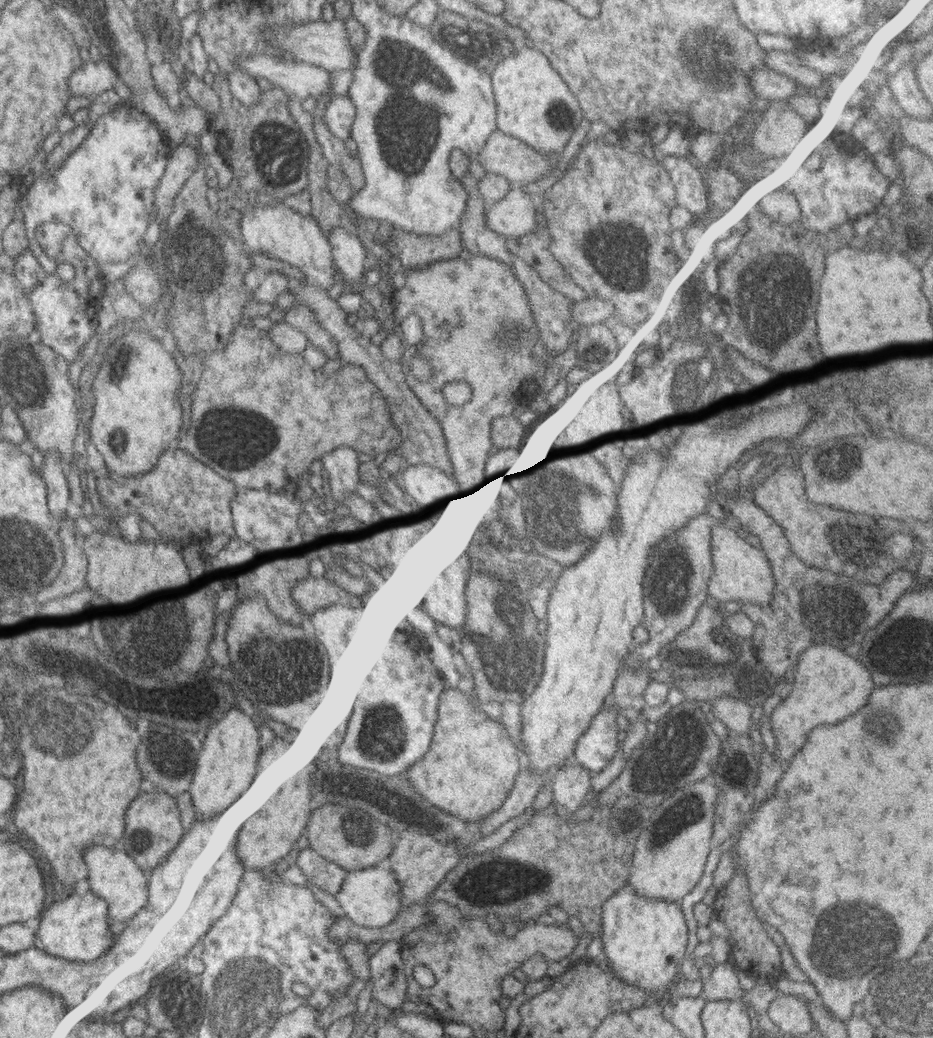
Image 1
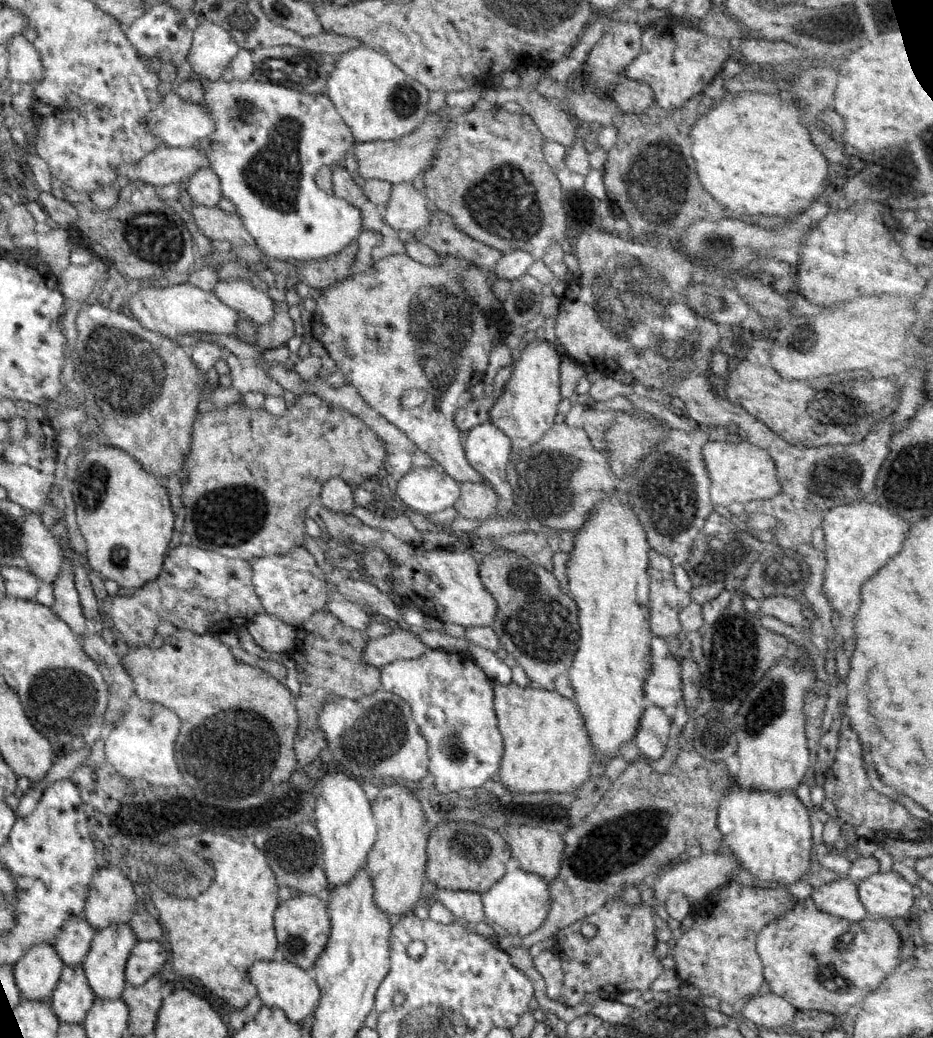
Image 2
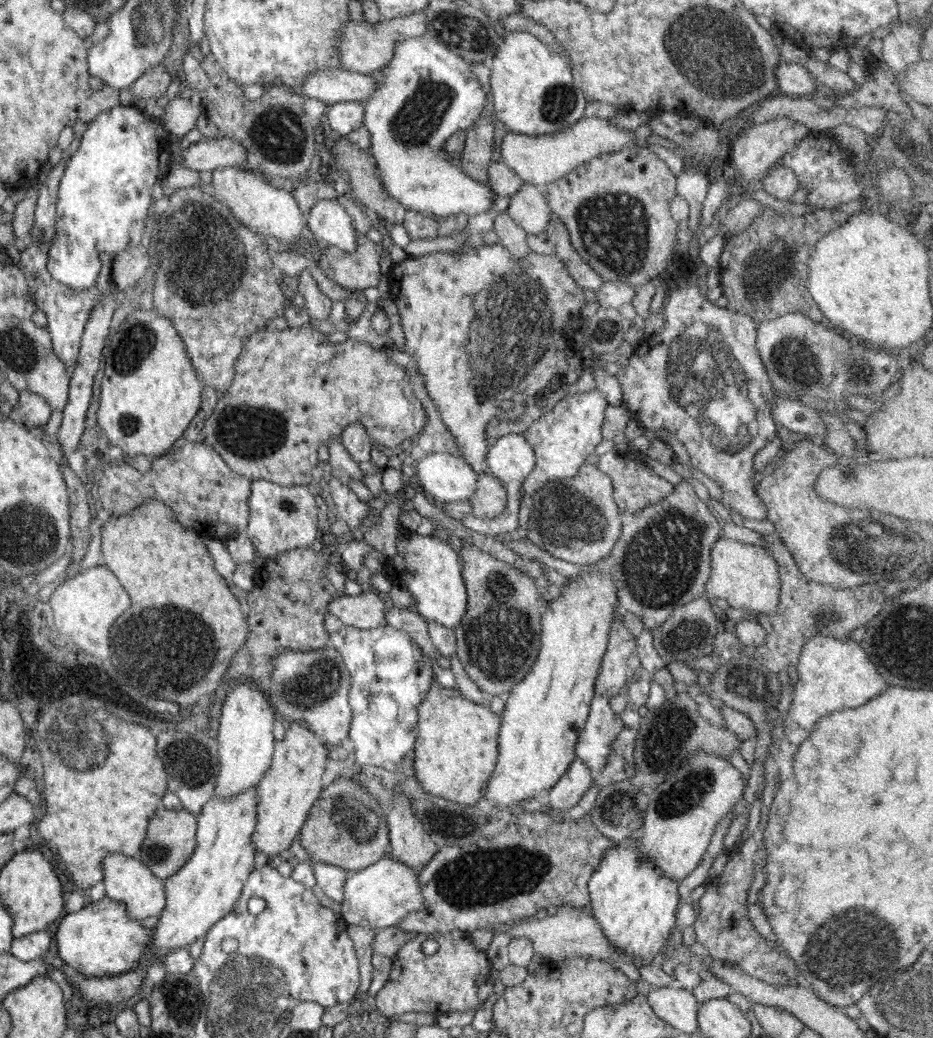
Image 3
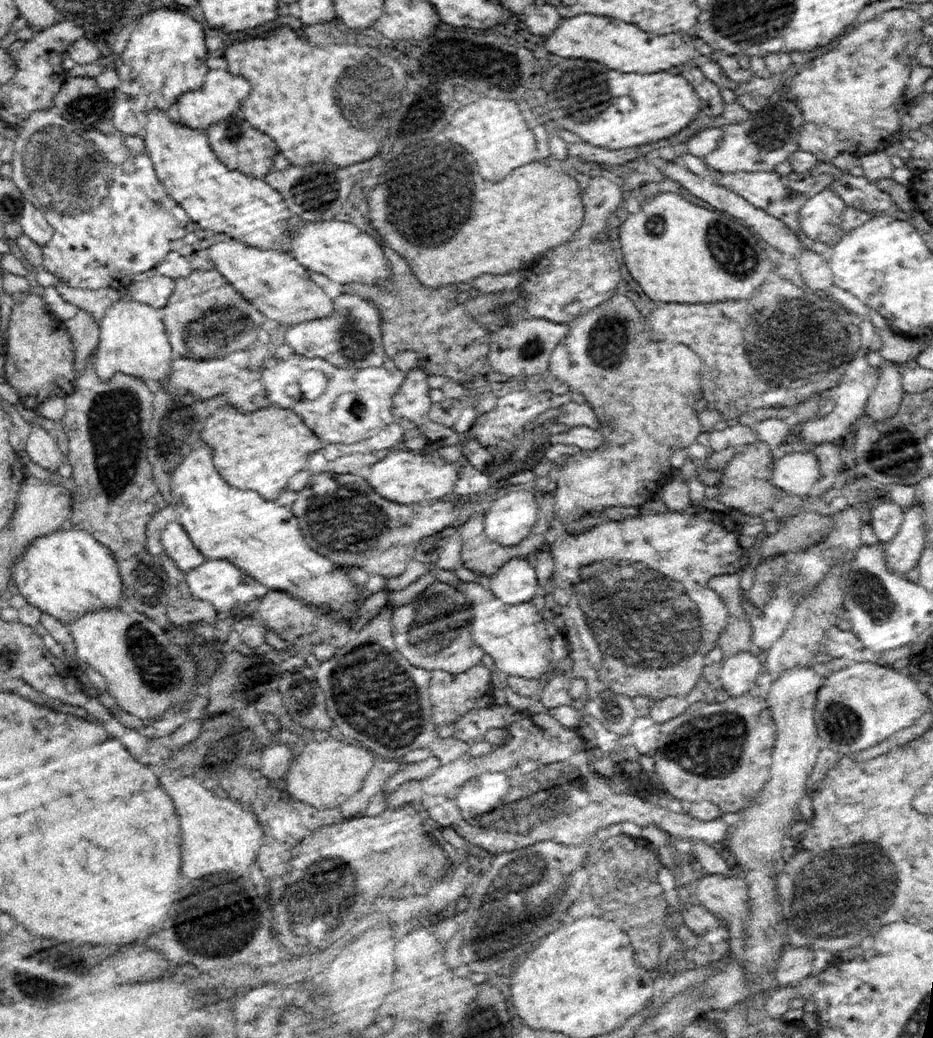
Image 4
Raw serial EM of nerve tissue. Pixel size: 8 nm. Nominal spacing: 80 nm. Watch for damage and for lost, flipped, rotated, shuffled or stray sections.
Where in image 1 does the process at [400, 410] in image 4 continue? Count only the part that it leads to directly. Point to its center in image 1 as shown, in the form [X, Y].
[316, 592]

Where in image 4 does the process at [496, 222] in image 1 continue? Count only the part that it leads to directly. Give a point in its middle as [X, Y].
[738, 676]

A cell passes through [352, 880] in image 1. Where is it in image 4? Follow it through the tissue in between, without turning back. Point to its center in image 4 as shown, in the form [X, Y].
[131, 340]

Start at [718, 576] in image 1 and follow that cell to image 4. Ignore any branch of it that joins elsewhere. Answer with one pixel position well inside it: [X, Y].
[325, 775]

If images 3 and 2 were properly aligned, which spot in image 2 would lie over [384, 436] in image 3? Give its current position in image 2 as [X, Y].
[359, 472]

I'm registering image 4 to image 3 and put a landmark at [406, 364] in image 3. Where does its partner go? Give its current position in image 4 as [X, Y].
[632, 505]

